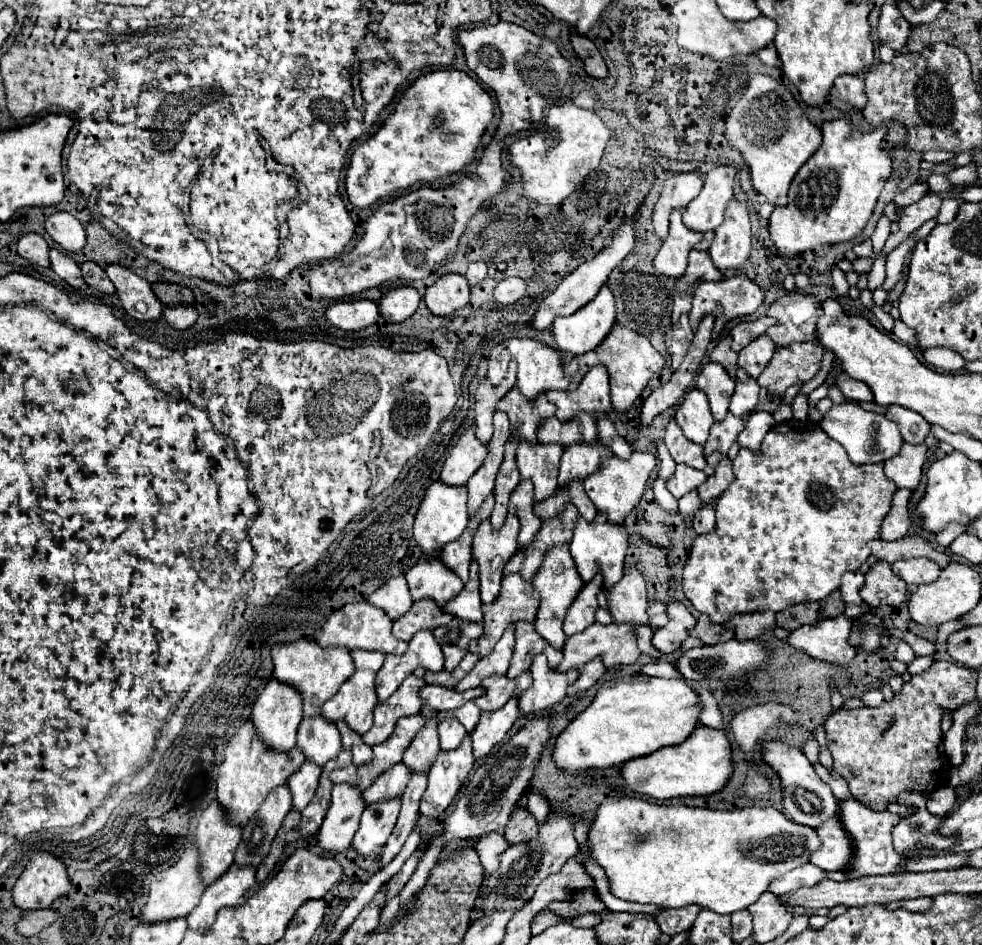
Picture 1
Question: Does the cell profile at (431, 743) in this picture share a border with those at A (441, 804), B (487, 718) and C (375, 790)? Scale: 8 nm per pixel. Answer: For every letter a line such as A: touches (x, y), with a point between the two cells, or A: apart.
A: touches (433, 763)
B: apart
C: touches (406, 768)

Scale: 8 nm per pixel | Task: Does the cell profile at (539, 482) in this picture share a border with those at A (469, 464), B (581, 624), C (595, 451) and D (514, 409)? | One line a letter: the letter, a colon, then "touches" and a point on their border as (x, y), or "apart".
A: apart
B: apart
C: touches (558, 470)
D: touches (528, 442)

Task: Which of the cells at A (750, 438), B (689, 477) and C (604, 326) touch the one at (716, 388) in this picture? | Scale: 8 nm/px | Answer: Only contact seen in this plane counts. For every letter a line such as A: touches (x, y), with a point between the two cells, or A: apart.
A: apart
B: apart
C: apart

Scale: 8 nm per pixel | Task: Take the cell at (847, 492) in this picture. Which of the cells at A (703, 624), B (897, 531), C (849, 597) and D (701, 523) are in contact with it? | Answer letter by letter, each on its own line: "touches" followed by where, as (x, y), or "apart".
A: touches (711, 620)
B: touches (887, 514)
C: touches (842, 575)
D: touches (715, 523)

